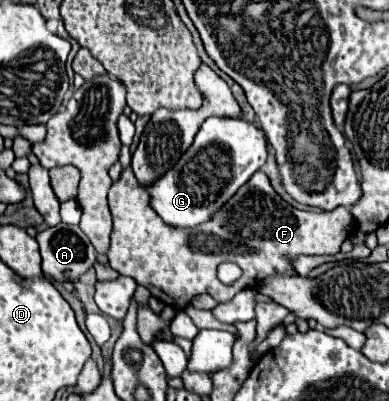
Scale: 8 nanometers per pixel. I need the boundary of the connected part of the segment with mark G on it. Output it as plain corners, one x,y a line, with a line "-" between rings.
210,117
200,127
192,147
156,185
152,185
152,207
170,227
190,229
214,217
216,211
266,163
266,135
244,119

